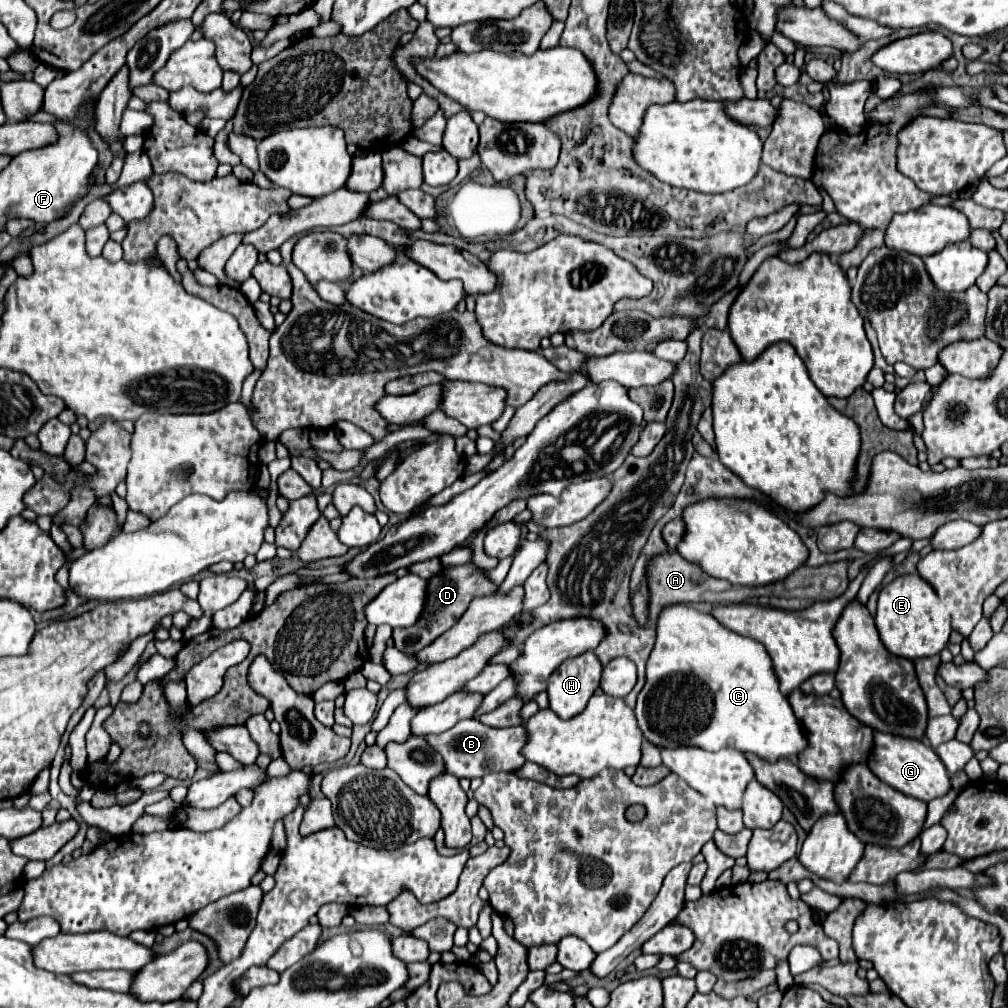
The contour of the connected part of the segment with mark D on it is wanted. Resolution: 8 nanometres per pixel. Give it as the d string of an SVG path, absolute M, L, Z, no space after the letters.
M471 562L461 564L461 566L441 566L441 570L435 572L427 580L427 590L425 590L427 602L425 602L423 614L417 620L417 624L413 624L409 628L395 628L393 630L395 648L407 656L413 656L421 648L425 648L425 644L433 642L437 636L441 636L445 630L449 630L461 618L461 614L467 610L467 606L473 598L491 596L491 592L495 592L495 590L497 590L497 584L487 578L483 568L479 568Z

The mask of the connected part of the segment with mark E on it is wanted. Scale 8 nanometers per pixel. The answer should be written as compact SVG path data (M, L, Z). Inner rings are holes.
M903 574L887 586L883 586L877 600L875 624L885 648L891 654L909 660L939 654L945 648L951 634L951 616L943 600L937 596L933 586L925 582L919 574Z

